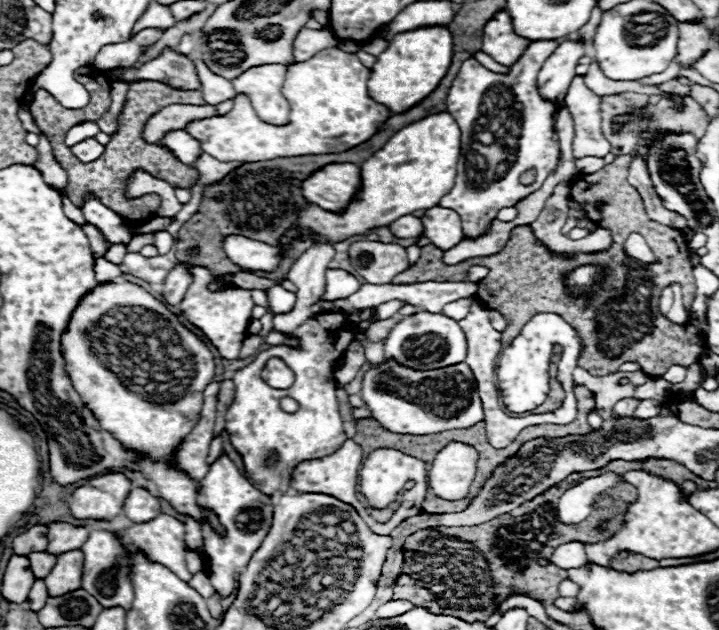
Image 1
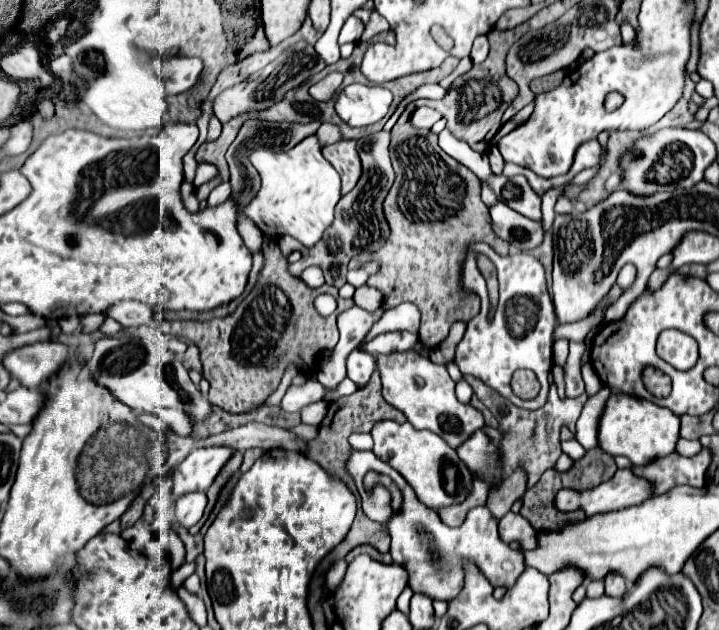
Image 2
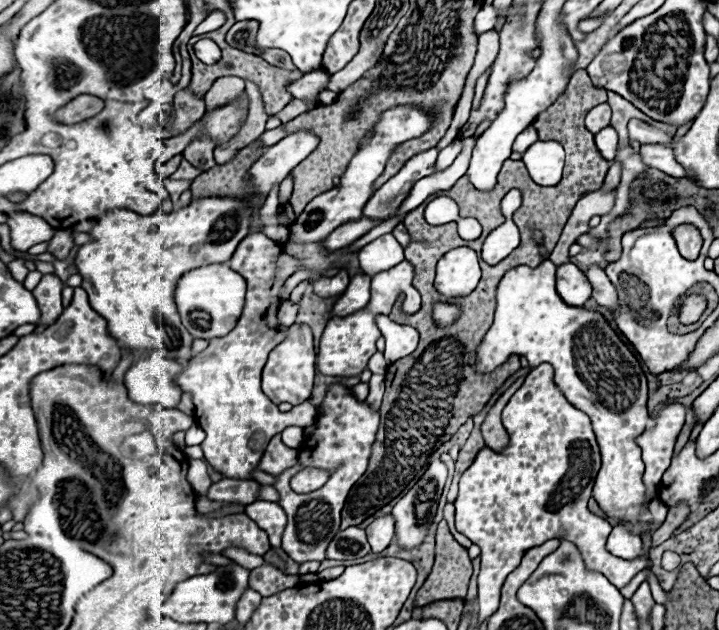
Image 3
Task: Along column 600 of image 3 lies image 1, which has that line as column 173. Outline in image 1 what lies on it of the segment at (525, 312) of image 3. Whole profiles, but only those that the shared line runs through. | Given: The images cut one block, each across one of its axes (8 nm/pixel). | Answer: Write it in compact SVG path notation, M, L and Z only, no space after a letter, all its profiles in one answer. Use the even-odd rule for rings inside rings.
M120 276L108 284L98 284L80 298L70 316L68 328L60 338L60 346L64 354L64 370L68 372L70 382L80 394L82 402L94 412L96 420L106 432L110 432L124 448L132 448L140 454L136 468L150 482L154 482L156 496L164 498L178 514L192 516L198 522L208 520L214 530L222 532L222 524L218 522L216 514L212 510L202 510L198 504L196 480L170 466L174 450L192 432L200 418L204 386L214 380L214 356L206 344L184 328L160 300Z

